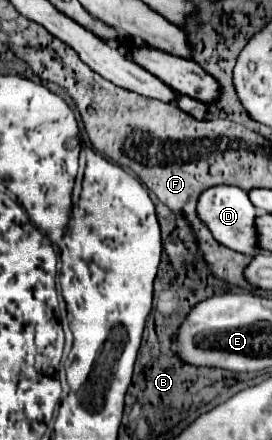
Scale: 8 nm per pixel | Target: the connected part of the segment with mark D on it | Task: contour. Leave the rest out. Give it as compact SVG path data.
M218 185L218 187L208 187L208 191L202 191L202 195L198 197L198 217L206 223L206 227L212 231L214 239L234 251L240 253L254 253L256 247L256 227L254 227L254 219L256 219L256 209L248 199L248 193L244 189L238 187L230 187L230 185Z

